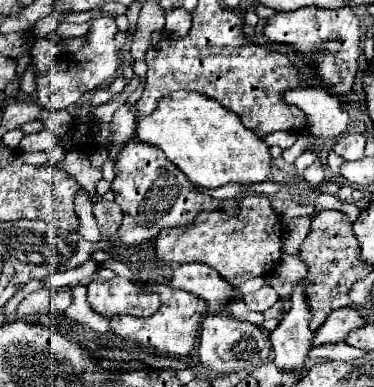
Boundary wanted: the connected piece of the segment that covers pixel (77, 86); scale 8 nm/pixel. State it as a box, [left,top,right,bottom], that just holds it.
[36,17,120,111]

